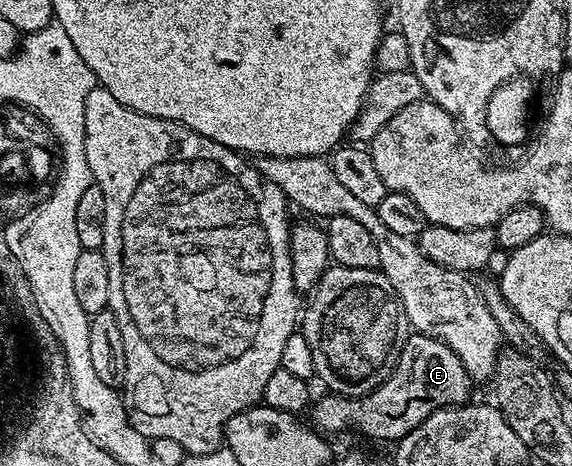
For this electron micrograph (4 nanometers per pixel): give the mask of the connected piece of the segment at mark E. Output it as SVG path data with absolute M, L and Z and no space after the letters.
M412 332L404 341L400 358L396 361L396 369L377 390L371 390L369 394L364 394L360 398L345 398L342 394L325 393L325 398L320 398L317 402L315 399L310 410L310 415L312 414L310 422L317 431L328 436L340 434L343 430L357 430L368 438L385 438L389 444L392 444L407 436L414 428L418 428L418 424L422 424L426 416L439 410L465 405L471 399L468 397L472 394L472 386L474 379L466 372L466 368L462 368L462 360L454 356L449 346L442 344L436 338Z

